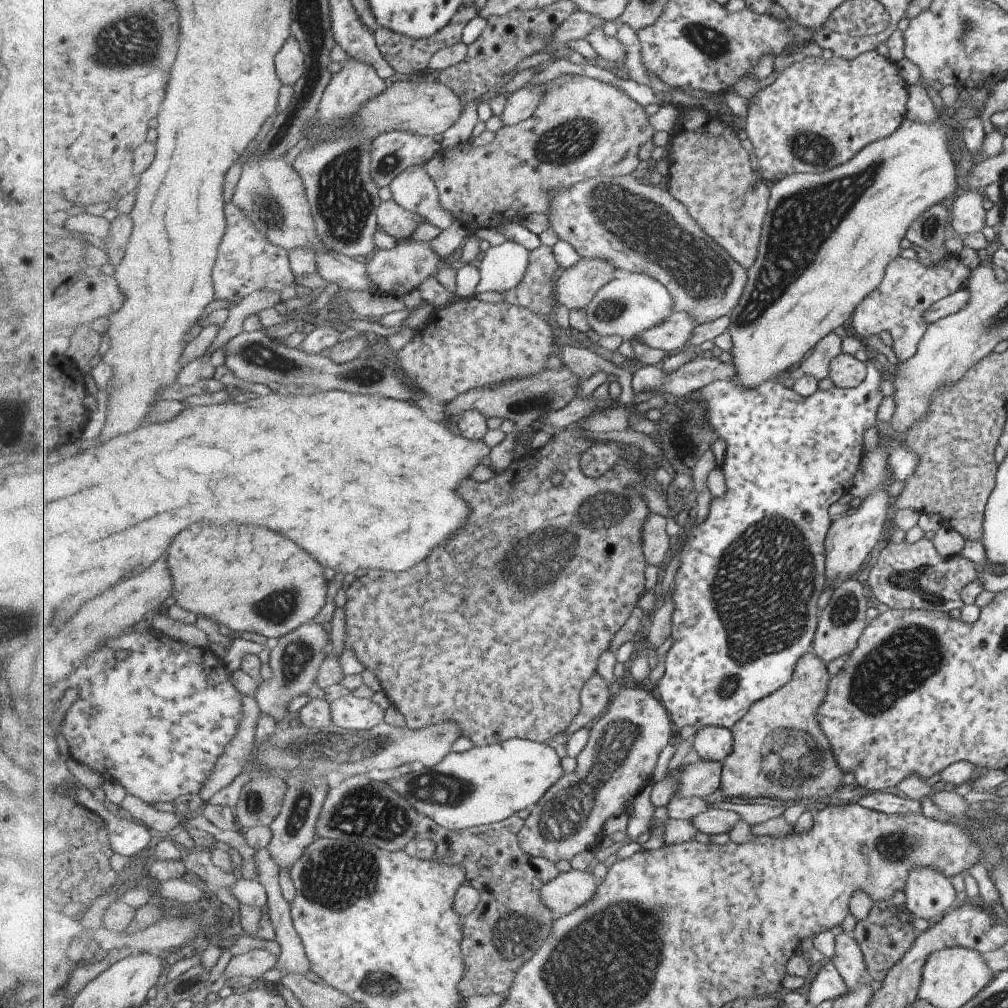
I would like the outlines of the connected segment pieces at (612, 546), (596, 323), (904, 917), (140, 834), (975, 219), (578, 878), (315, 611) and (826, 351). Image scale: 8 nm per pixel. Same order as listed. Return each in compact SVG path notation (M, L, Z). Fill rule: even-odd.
M576 427L566 428L565 432L560 433L559 436L551 438L545 447L532 450L526 457L515 458L509 469L495 474L487 481L473 478L466 481L461 494L473 507L473 518L469 525L465 526L464 532L460 531L457 534L456 540L436 550L434 556L428 557L411 569L402 572L372 569L365 577L357 578L346 591L348 602L344 609L346 610L347 634L344 650L354 650L360 662L378 676L382 690L405 716L408 729L427 731L434 725L438 725L434 722L444 720L449 724L450 721L456 720L460 722L459 733L470 738L474 746L487 747L518 737L545 743L547 740L556 738L560 732L568 731L573 722L578 720L583 707L584 687L598 672L600 658L604 656L604 652L611 650L611 646L633 616L640 598L647 592L646 568L648 568L649 560L645 553L644 528L652 510L637 488L648 481L653 474L636 459L631 461L624 459L608 475L597 479L585 472L574 474L572 450L574 446L584 446L584 438L580 438L580 434L576 433L581 430ZM556 472L562 472L565 476L559 485L552 481L552 476Z
M626 273L625 277L616 277L604 288L601 288L596 298L589 306L588 320L592 329L600 336L618 334L625 341L662 324L675 310L673 296L669 288L650 275Z
M874 901L865 919L856 923L853 930L854 938L861 946L868 974L876 982L882 982L891 966L898 962L915 943L918 933L914 933L912 919L912 916L902 906Z
M86 787L82 788L82 792L78 794L78 800L75 802L82 804L86 812L94 811L104 819L109 829L111 848L114 852L134 858L150 846L152 837L155 835L151 828L138 824L134 818L129 820L114 816L104 806L104 803L98 801Z
M967 188L956 194L952 200L951 232L960 236L981 232L987 211L983 202L984 196L974 189Z
M571 869L547 882L541 890L541 897L556 916L569 915L598 895L600 883L601 880L591 872Z
M200 524L194 526L194 528L190 528L190 530L186 530L186 534L182 534L182 538L178 538L178 542L170 548L170 558L168 558L168 562L170 562L169 568L172 570L174 579L173 596L176 599L176 604L183 606L187 611L192 613L204 615L207 619L214 621L218 625L228 626L234 635L238 635L243 631L249 631L257 632L270 638L281 639L293 630L300 628L300 626L314 622L329 600L330 581L326 580L324 566L318 560L314 560L308 552L304 552L298 544L294 544L292 540L288 540L286 536L282 536L278 532L272 532L272 530L266 530L266 528L248 528L248 530L256 530L256 532L232 532L232 536L230 536L220 526L214 526L214 528L208 526L208 528L204 528Z
M840 331L828 334L818 342L816 348L810 353L798 370L798 376L811 376L817 381L829 376L829 364L833 358L841 353L843 334Z

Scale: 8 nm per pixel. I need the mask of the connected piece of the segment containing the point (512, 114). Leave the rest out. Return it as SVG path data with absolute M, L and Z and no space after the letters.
M547 84L538 86L532 90L527 90L523 87L516 93L509 95L505 110L500 115L506 127L517 125L534 116L543 99Z

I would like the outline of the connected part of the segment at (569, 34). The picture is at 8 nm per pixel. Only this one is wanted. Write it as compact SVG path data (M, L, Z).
M578 11L574 16L569 18L564 25L560 25L555 34L555 38L551 40L556 42L556 46L572 42L572 40L580 40L580 38L587 40L589 34L598 27L604 28L608 21L599 17L587 13L586 11Z

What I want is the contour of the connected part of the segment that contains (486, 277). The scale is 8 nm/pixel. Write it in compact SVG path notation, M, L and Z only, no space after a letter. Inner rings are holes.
M513 240L490 248L481 257L482 280L476 294L479 292L504 294L518 288L528 272L531 252L524 244Z

